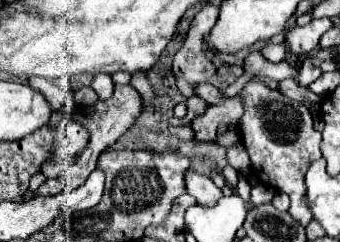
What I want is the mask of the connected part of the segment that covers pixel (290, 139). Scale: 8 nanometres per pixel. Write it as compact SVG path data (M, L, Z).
M259 78L249 80L239 96L243 98L245 112L237 124L237 132L243 136L243 146L249 152L255 178L265 186L285 192L291 198L289 214L301 222L301 226L307 226L313 220L313 214L307 206L305 172L311 162L321 158L321 132L313 128L313 118L305 104L283 96L277 88L269 88Z

